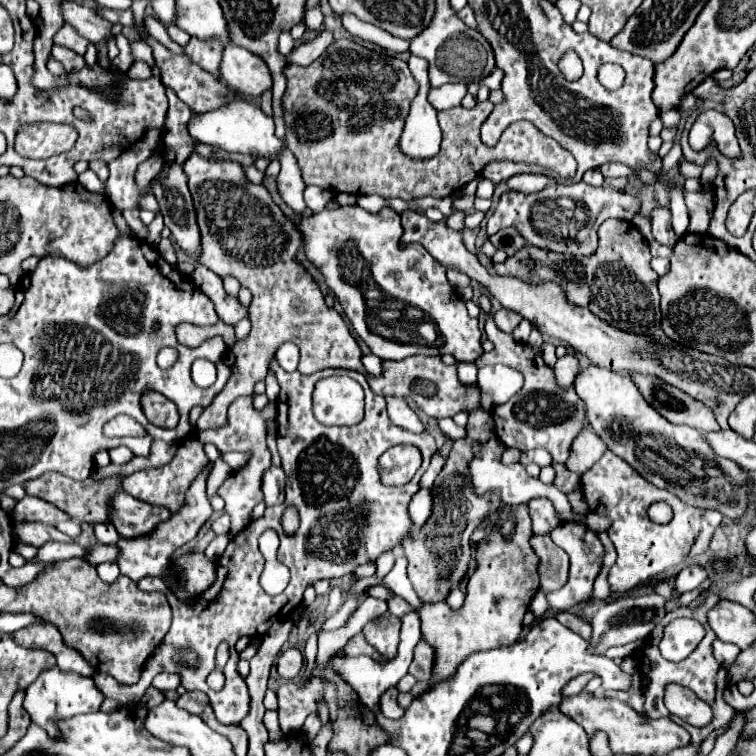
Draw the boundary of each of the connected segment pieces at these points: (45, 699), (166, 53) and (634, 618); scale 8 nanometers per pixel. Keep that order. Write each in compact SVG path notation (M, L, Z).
M52 667L48 671L42 671L40 677L26 689L24 709L28 711L32 723L46 729L50 739L56 739L60 735L58 721L80 715L80 713L96 713L100 711L102 701L104 701L104 695L94 685L94 679L86 679L76 673L64 673L58 667Z
M140 33L140 37L142 37L142 39L152 47L152 51L154 51L156 65L158 65L160 71L162 71L162 73L160 73L162 83L164 83L164 85L170 85L170 87L176 91L176 95L194 109L194 113L214 111L216 107L220 107L220 103L224 103L224 99L228 99L230 89L228 89L224 83L216 81L212 75L204 73L204 69L196 67L196 63L190 63L190 59L184 59L184 55L180 55L180 53L172 53L170 49L166 49L162 43L158 43L158 41L156 41L154 37L150 37L148 33L144 33L144 35Z
M650 593L650 595L640 595L640 597L624 597L608 605L602 605L598 613L592 617L592 637L588 641L588 651L592 655L602 655L606 649L614 645L626 645L626 643L632 643L636 639L650 635L652 629L666 615L664 603L666 603L664 597Z

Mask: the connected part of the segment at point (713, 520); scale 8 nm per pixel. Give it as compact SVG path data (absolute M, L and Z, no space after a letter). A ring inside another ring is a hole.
M606 451L582 475L580 489L590 511L596 511L610 519L610 527L606 533L618 553L616 563L608 571L612 593L626 593L636 585L650 583L670 567L684 563L684 557L696 557L706 553L710 539L722 521L722 515L718 511L704 511L700 507L684 505L672 493L652 487L652 483L642 479L624 459L620 459L612 451ZM656 501L666 501L672 507L674 517L670 523L658 525L648 519L648 507Z

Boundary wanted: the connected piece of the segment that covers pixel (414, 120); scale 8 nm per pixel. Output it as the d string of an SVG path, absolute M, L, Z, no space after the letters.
M410 55L410 71L418 81L419 91L411 102L408 121L400 139L400 149L414 159L426 159L430 155L436 155L442 137L437 110L428 101L430 79L426 63L426 59Z

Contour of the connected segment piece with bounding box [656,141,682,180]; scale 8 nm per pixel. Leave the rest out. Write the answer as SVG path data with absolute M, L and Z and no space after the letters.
M674 141L671 151L663 158L663 166L660 173L656 174L658 180L664 177L668 171L680 160L682 157L681 145Z

